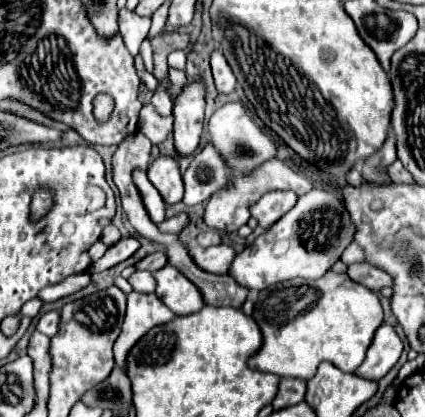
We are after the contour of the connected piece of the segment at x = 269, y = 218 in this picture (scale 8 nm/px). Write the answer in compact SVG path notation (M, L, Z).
M271 191L265 193L253 207L251 215L259 221L263 229L269 229L277 223L293 205L297 203L297 195L293 191Z

